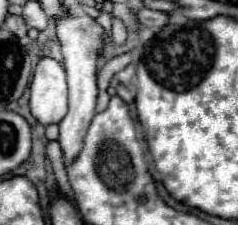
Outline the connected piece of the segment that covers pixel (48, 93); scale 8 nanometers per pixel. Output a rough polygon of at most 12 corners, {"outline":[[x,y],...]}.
{"outline":[[40,59],[30,111],[42,125],[60,123],[68,101],[66,71]]}

